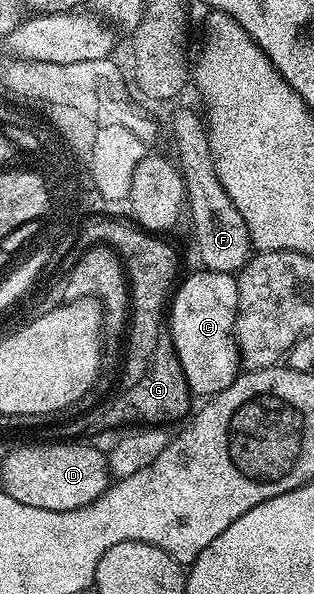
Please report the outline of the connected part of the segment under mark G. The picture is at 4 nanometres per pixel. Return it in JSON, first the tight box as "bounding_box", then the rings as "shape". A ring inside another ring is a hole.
{"bounding_box":[61,217,192,441],"shape":[[[106,217],[98,223],[86,223],[80,232],[83,244],[110,247],[126,269],[132,308],[128,319],[128,338],[125,340],[126,368],[122,371],[118,392],[109,403],[102,403],[87,415],[70,419],[63,425],[61,438],[66,441],[90,437],[86,435],[94,435],[97,431],[110,431],[125,419],[147,419],[146,423],[150,425],[169,425],[173,419],[185,420],[192,411],[190,386],[178,360],[174,338],[170,331],[162,331],[162,322],[146,319],[146,311],[142,311],[142,307],[158,307],[158,303],[168,303],[168,296],[175,290],[179,278],[178,255],[162,240],[165,238],[147,231],[129,218],[120,218]]]}

